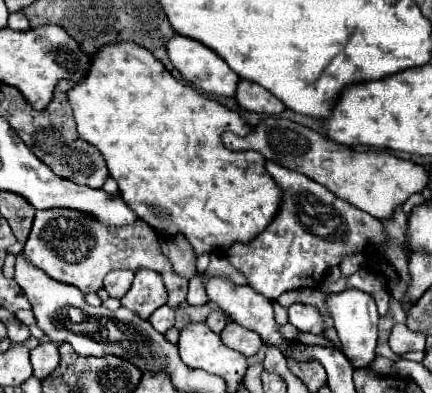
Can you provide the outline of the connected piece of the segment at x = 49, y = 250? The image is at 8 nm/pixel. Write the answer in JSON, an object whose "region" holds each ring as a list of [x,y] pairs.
{"region":[[[49,209],[37,211],[31,235],[23,247],[23,253],[49,277],[75,285],[81,293],[95,293],[103,287],[103,277],[113,269],[153,269],[163,277],[167,289],[167,305],[179,307],[185,301],[189,281],[173,271],[169,259],[163,257],[157,235],[147,223],[133,223],[133,227],[105,227],[81,211]]]}

